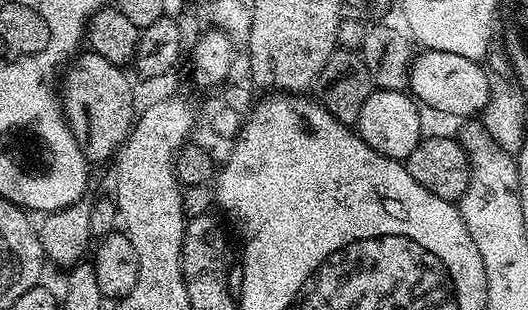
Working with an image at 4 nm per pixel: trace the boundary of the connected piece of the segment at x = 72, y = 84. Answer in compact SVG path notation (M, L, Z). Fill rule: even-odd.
M92 53L78 54L64 72L65 119L90 164L97 165L104 159L112 160L133 129L133 87L125 73L111 61Z

